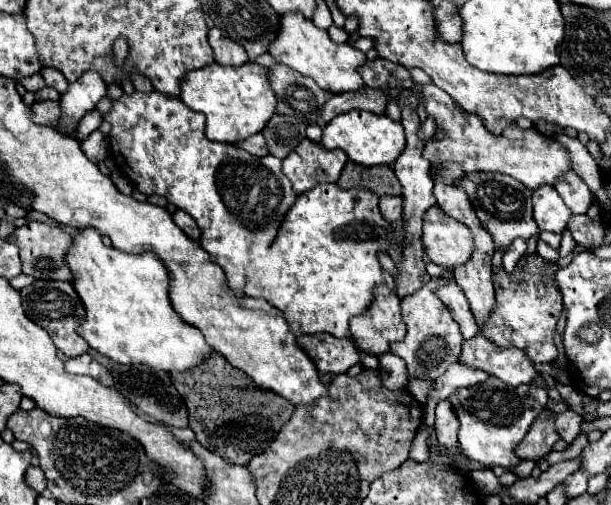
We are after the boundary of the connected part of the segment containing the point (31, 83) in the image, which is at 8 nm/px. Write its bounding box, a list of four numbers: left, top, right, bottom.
[19,75,45,91]

